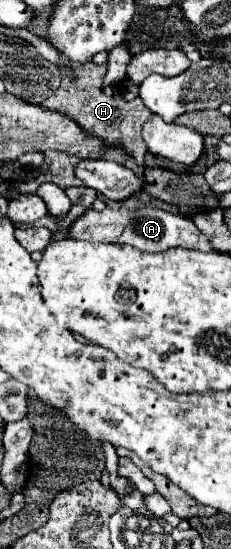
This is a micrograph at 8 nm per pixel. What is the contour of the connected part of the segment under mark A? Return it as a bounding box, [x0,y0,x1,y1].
[67,207,211,253]

